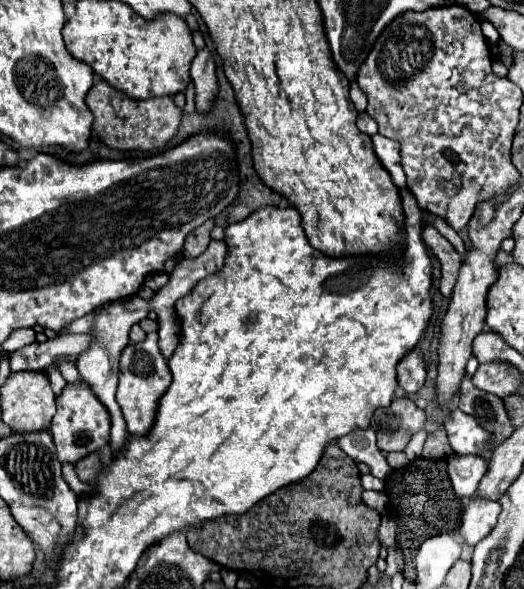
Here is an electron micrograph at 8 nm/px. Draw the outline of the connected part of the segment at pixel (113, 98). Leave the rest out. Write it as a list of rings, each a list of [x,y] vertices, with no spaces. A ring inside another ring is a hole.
[[[107,81],[95,83],[87,93],[87,105],[95,115],[93,129],[99,133],[101,141],[113,149],[141,149],[157,151],[177,133],[181,123],[181,109],[171,97],[151,97],[151,99],[131,99],[125,93],[111,87]]]

